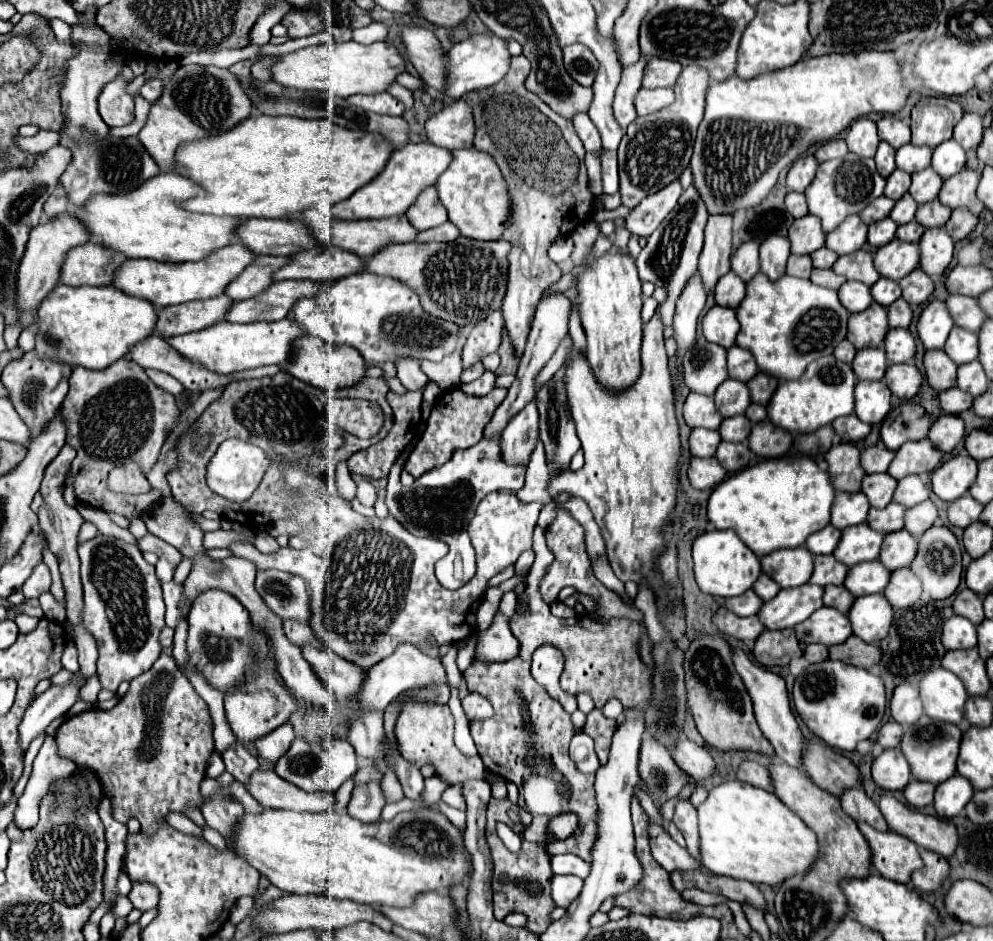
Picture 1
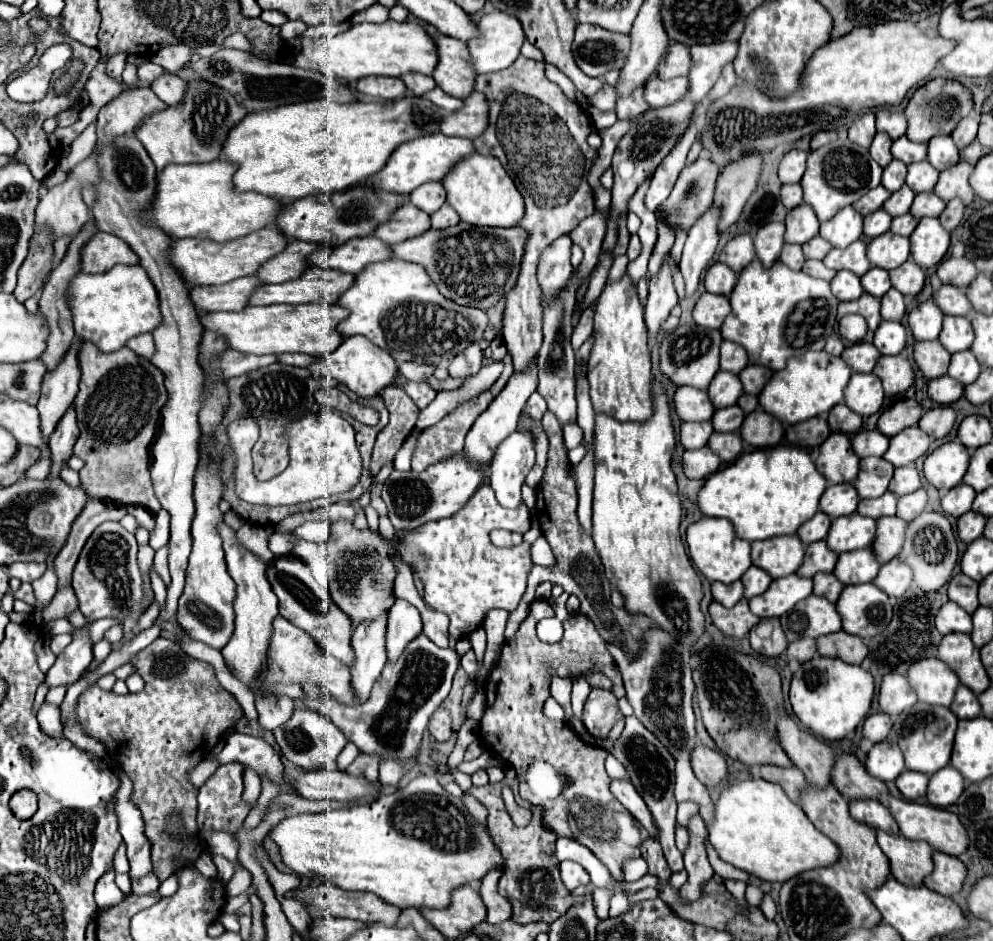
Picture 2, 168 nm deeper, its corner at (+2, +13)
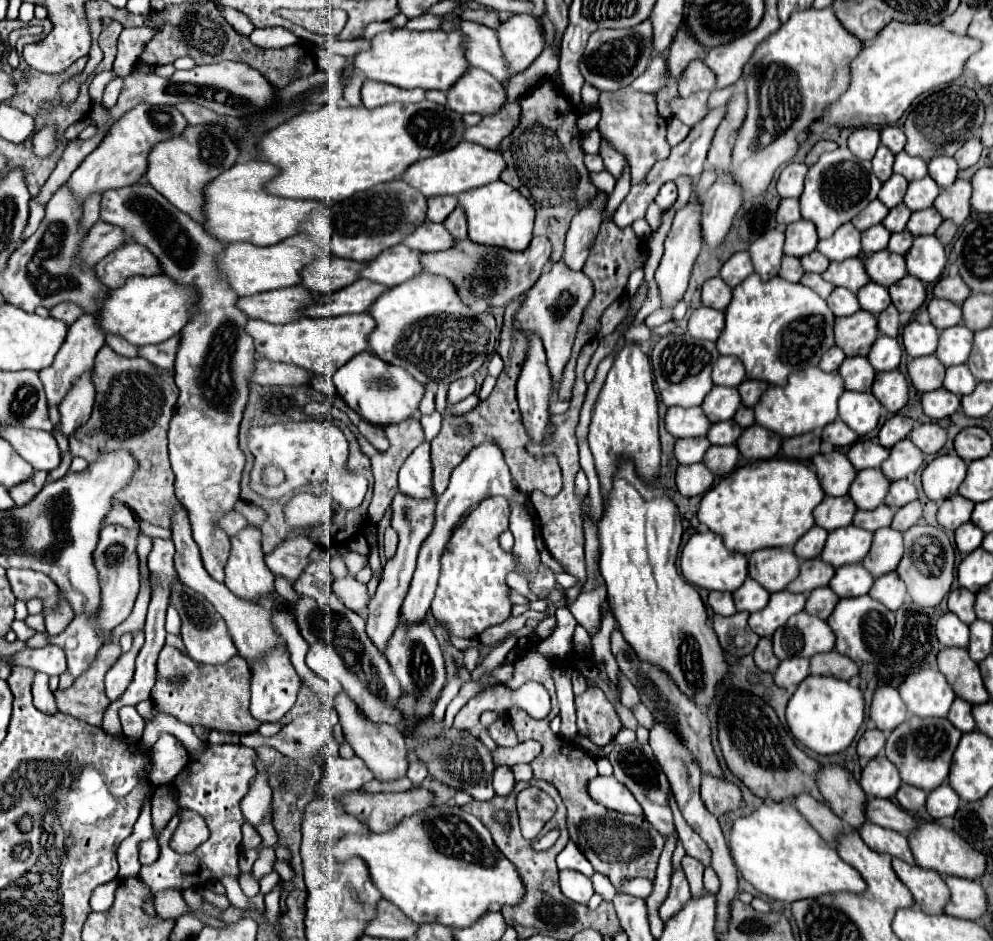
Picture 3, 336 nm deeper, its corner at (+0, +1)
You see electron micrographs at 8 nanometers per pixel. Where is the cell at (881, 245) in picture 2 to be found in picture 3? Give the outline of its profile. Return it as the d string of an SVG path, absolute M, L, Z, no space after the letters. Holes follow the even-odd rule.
M880 250L874 252L872 256L866 258L864 262L866 272L872 282L880 286L892 286L906 274L906 260L900 254L892 254L890 250Z

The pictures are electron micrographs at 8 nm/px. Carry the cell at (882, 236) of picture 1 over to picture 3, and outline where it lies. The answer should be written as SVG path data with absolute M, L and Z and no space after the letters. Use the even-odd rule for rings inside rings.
M876 224L862 232L862 250L866 254L880 252L888 246L888 240L890 240L890 232L882 224Z

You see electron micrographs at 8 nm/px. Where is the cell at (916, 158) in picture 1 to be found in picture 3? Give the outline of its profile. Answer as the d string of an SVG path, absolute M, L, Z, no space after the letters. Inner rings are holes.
M906 152L896 154L894 172L896 172L896 174L902 174L902 176L904 176L908 182L912 182L912 180L920 180L920 178L928 176L926 162L924 162L924 160L920 160L920 158L908 156Z

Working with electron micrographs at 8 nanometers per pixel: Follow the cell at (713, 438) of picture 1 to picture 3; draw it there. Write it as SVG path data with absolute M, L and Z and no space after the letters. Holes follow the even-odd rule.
M682 438L676 440L674 454L680 464L694 464L694 462L702 462L708 446L710 446L708 438Z

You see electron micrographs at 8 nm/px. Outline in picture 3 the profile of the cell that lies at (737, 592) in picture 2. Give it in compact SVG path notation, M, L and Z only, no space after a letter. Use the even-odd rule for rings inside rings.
M710 592L708 594L708 604L720 616L732 616L732 614L736 614L734 600L732 600L730 592Z

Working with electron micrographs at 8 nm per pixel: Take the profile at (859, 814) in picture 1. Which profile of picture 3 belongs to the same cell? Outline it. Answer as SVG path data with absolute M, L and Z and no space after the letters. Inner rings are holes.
M868 822L868 824L864 824L860 828L860 838L872 850L876 850L880 854L890 854L892 858L900 858L910 866L914 864L914 856L912 856L908 838L904 834L900 834L900 832L890 832L886 828L880 828L880 826Z

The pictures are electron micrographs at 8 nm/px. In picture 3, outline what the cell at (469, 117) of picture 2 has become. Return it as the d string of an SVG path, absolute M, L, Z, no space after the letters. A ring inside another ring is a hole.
M510 102L508 106L504 106L504 110L500 110L494 116L484 116L480 120L480 124L466 128L464 138L468 142L476 142L484 148L500 148L500 142L512 134L512 130L518 126L520 122L520 104L518 102Z

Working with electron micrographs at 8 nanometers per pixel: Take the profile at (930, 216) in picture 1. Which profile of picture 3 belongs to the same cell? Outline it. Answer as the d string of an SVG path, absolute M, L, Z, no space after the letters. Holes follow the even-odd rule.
M926 208L920 212L914 212L908 220L908 230L914 236L924 236L924 234L934 234L936 228L942 224L942 216L934 208Z

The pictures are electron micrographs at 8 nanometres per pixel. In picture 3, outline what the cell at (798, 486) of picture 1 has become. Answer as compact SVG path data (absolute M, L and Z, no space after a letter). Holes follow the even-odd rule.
M788 458L748 462L712 486L700 506L698 520L714 534L722 536L724 546L734 552L752 554L762 548L792 548L800 536L814 526L812 510L822 502L824 492L806 464Z

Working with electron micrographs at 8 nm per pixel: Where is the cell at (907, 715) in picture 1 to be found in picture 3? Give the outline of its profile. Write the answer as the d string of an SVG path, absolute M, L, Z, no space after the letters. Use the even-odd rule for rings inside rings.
M878 686L870 704L870 720L882 732L892 732L892 728L900 726L906 720L906 706L892 686Z

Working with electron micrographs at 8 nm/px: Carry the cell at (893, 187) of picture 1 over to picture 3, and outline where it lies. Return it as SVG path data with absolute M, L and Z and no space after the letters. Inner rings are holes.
M892 174L890 180L886 180L886 182L882 184L882 190L880 190L880 196L878 196L878 198L880 198L882 204L886 204L888 208L894 208L894 206L898 206L898 204L902 202L906 188L908 188L908 182L904 180L904 176Z

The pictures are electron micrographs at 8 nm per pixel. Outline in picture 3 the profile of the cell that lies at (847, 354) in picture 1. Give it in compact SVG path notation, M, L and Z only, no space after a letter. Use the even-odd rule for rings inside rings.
M834 346L832 350L828 350L828 352L822 356L822 360L820 360L818 366L820 366L820 370L824 370L824 372L836 372L844 358L846 358L844 352L842 352L838 346Z

